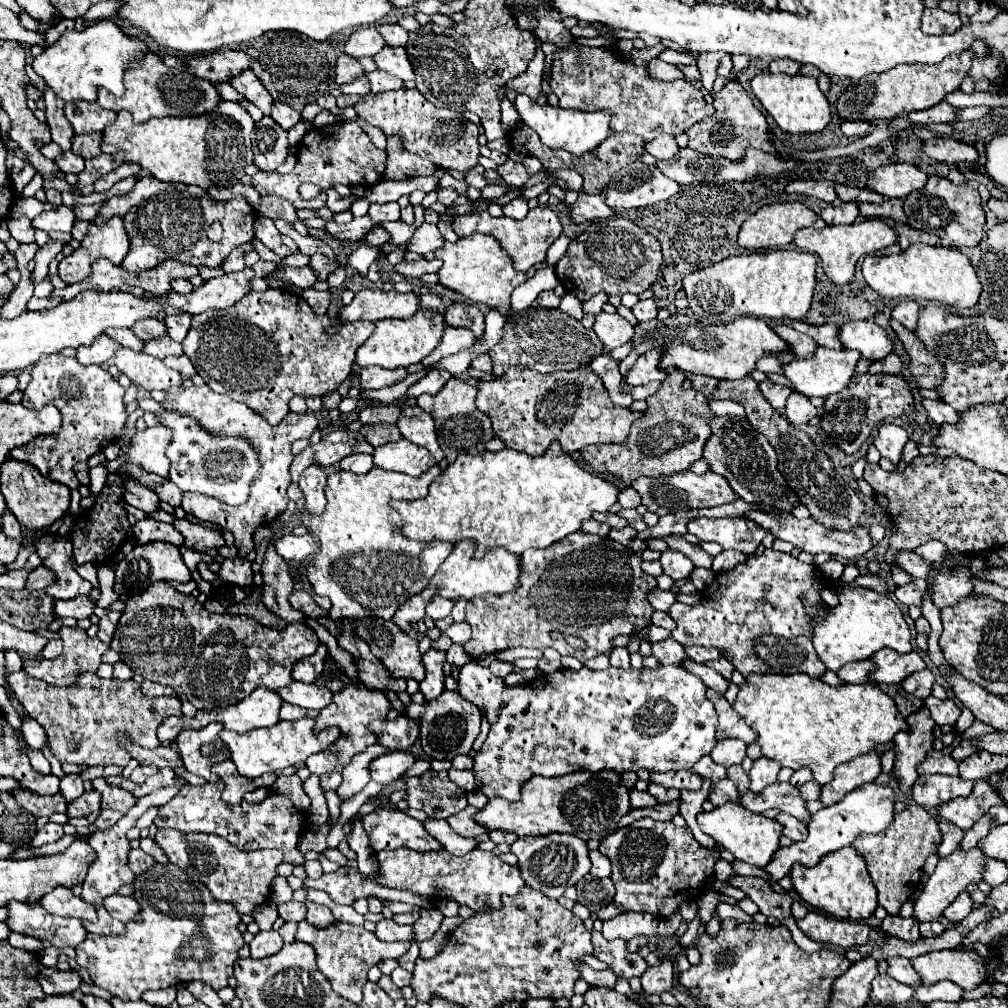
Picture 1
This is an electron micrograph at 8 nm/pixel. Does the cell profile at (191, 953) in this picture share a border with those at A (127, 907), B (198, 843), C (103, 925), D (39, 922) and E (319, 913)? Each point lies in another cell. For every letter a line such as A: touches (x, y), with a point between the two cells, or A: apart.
A: touches (140, 909)
B: touches (206, 886)
C: touches (109, 934)
D: touches (82, 941)
E: apart

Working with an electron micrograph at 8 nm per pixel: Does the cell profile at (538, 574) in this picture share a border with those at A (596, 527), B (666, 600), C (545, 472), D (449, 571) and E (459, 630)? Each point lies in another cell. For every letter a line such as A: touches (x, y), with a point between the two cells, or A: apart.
A: touches (594, 533)
B: touches (648, 599)
C: touches (551, 544)
D: touches (505, 592)
E: touches (470, 633)

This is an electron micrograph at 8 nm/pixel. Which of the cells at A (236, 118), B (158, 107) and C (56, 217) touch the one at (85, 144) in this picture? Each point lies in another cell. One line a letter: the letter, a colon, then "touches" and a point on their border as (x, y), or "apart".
A: touches (101, 143)
B: apart
C: apart

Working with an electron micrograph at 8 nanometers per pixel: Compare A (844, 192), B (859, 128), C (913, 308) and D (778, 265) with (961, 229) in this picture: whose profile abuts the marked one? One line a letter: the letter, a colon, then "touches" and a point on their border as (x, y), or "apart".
A: apart
B: apart
C: apart
D: apart

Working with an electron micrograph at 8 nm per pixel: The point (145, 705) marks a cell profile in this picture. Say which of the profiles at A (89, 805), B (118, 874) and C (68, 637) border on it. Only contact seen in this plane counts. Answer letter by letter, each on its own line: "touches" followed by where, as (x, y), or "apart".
A: apart
B: apart
C: touches (51, 683)

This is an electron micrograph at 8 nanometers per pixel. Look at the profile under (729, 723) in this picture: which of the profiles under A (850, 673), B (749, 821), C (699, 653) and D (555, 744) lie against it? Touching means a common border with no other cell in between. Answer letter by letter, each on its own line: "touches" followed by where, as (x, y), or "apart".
A: apart
B: apart
C: apart
D: touches (716, 714)

